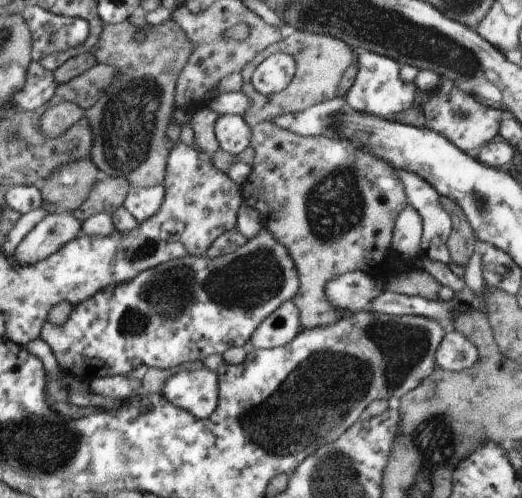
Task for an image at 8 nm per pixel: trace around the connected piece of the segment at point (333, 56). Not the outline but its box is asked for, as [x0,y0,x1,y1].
[241,29,355,122]

